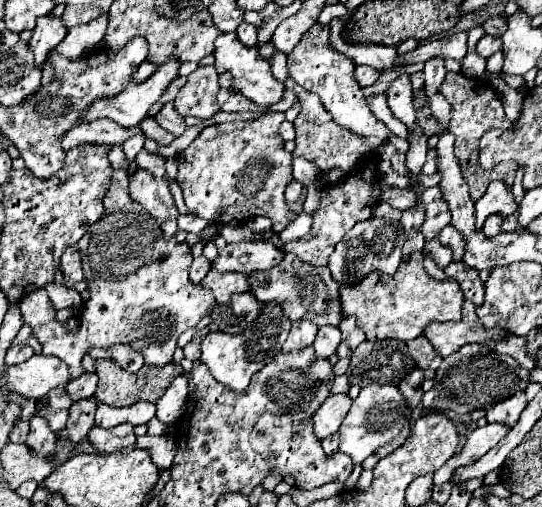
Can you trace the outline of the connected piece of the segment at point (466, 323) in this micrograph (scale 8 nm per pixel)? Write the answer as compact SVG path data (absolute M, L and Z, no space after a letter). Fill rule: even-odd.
M464 301L462 319L450 323L430 323L422 333L432 345L434 351L442 357L454 353L458 347L466 343L482 343L482 341L498 341L506 333L496 329L484 329L476 317L476 305L472 301Z

